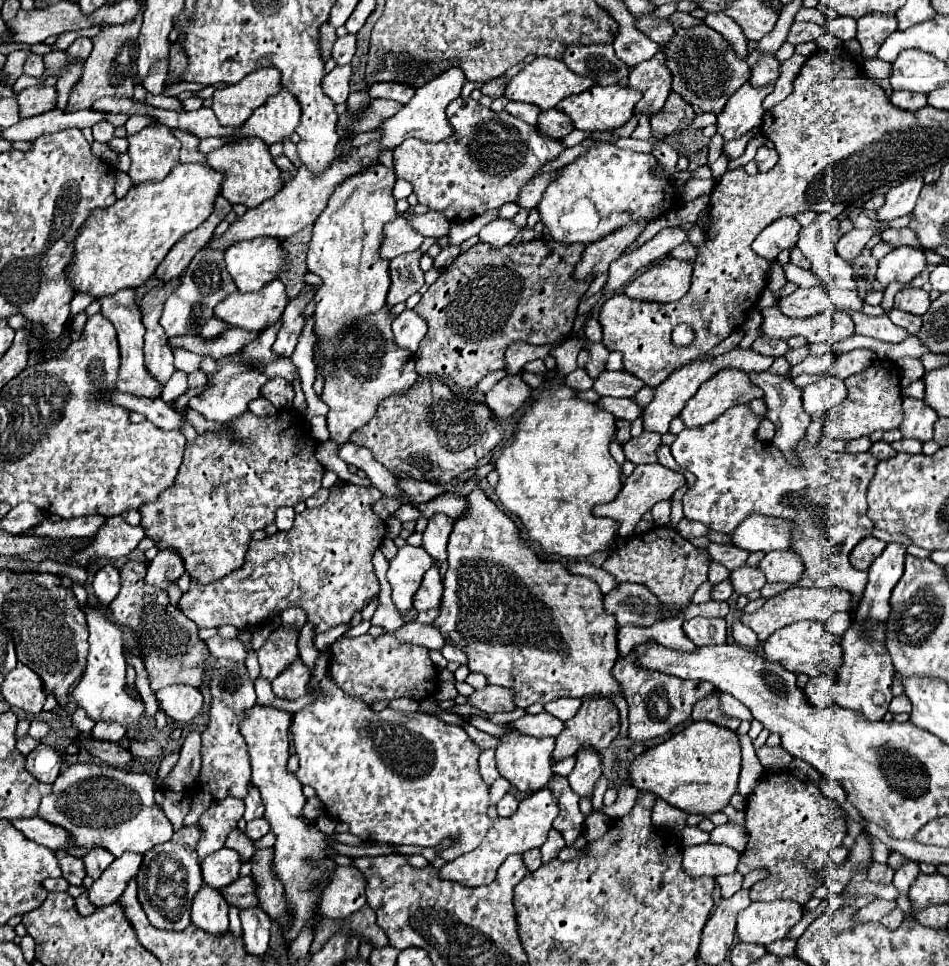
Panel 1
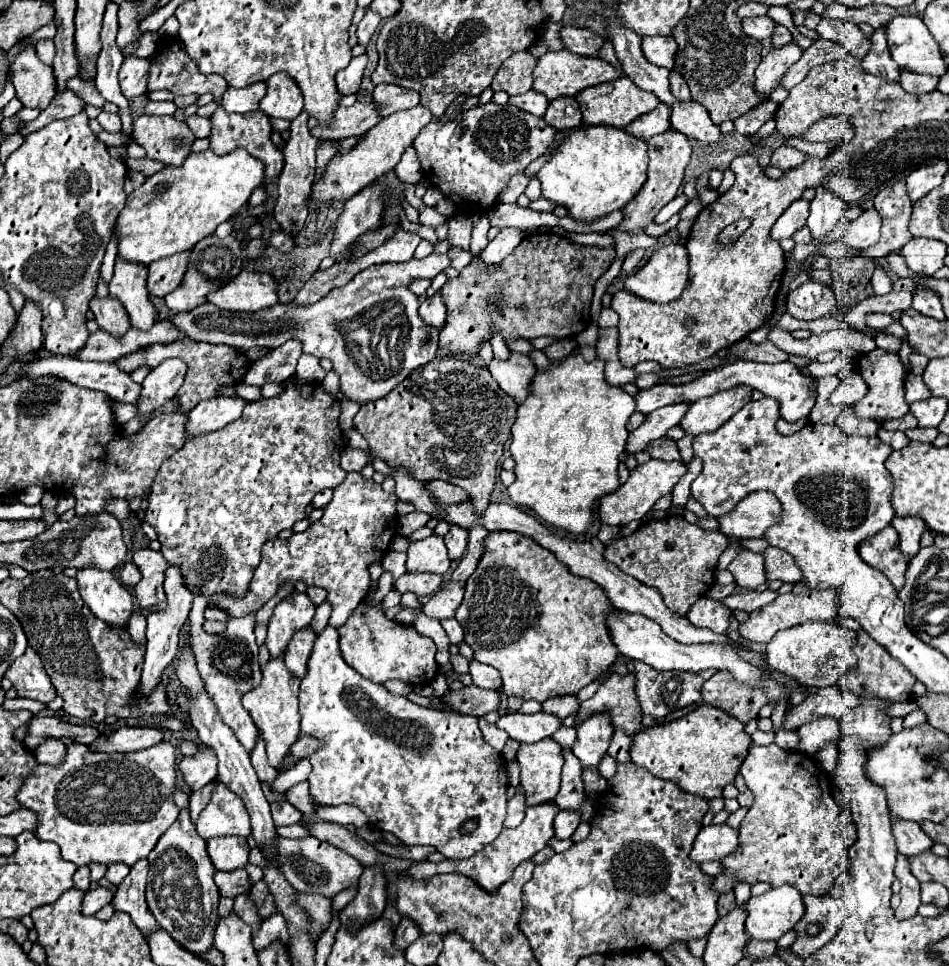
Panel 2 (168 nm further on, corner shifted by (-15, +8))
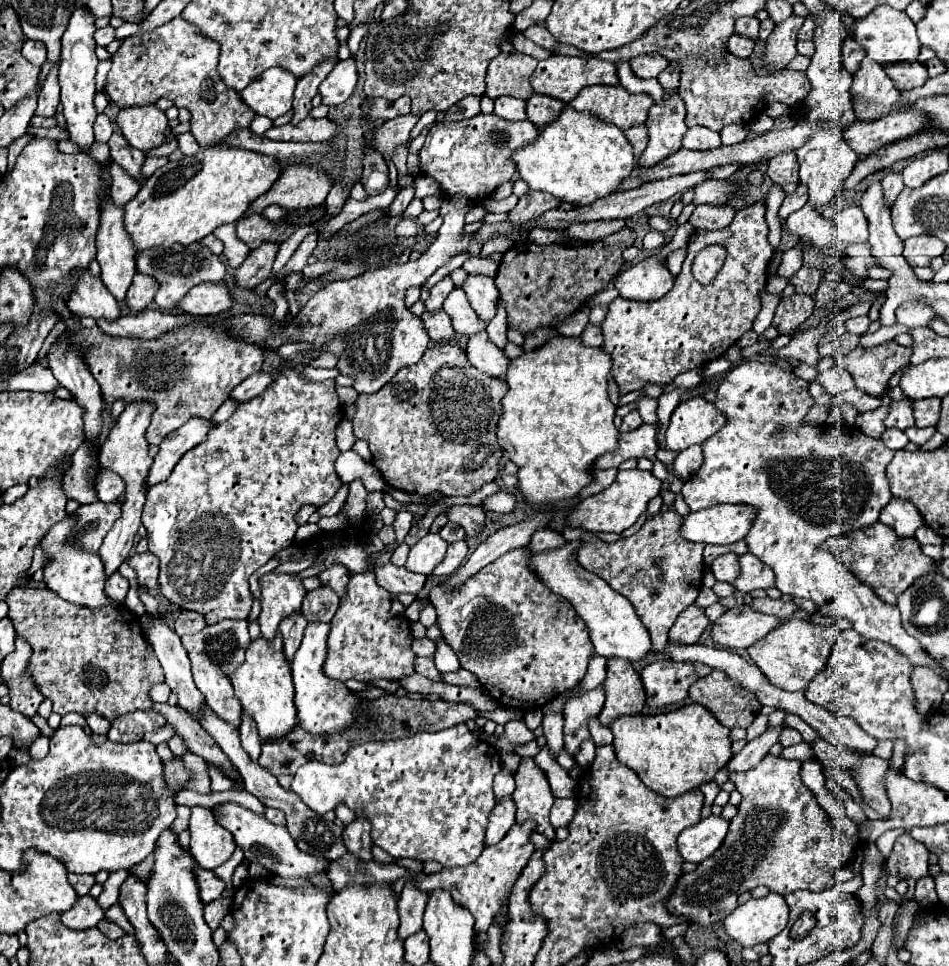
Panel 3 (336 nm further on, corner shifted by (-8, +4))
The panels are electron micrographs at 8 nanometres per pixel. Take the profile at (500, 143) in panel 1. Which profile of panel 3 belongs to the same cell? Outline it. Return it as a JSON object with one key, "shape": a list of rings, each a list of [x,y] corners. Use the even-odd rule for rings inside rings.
{"shape":[[[475,115],[455,123],[437,123],[429,129],[425,145],[419,151],[423,173],[433,177],[445,195],[461,193],[481,203],[493,191],[515,175],[511,153],[535,139],[539,129],[531,121],[507,121],[497,115]]]}

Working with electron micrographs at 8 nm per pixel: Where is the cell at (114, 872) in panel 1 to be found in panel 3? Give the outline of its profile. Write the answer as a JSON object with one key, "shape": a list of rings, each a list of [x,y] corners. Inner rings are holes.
{"shape":[[[91,895],[81,897],[67,913],[61,915],[61,923],[67,925],[69,929],[91,929],[97,927],[97,923],[105,917],[105,913],[101,911],[101,907],[97,907],[97,901],[93,901]]]}

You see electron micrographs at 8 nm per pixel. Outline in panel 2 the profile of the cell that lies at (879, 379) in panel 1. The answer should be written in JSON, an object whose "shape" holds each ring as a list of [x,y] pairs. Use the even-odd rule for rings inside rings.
{"shape":[[[882,349],[864,353],[860,359],[860,375],[868,385],[868,393],[858,403],[854,403],[856,417],[870,419],[870,421],[886,421],[886,419],[902,419],[906,413],[910,413],[910,405],[904,399],[906,373],[908,371],[896,353],[882,351]]]}

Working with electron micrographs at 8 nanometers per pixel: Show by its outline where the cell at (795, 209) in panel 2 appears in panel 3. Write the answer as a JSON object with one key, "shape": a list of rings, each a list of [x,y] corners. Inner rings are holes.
{"shape":[[[799,183],[799,187],[783,199],[781,209],[779,209],[779,219],[785,221],[793,211],[801,209],[805,203],[807,203],[807,187],[803,183]]]}

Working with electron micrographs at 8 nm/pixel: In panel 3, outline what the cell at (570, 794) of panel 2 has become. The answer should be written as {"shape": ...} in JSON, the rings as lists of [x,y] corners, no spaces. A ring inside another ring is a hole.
{"shape":[[[545,713],[541,727],[543,727],[549,749],[553,751],[553,757],[557,757],[557,753],[563,747],[563,715],[561,713]]]}

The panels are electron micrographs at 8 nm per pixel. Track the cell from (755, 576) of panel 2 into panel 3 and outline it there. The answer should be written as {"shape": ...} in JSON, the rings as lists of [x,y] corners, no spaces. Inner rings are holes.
{"shape":[[[727,553],[727,555],[719,555],[713,563],[711,563],[711,571],[715,575],[717,581],[727,581],[731,583],[737,577],[737,555],[735,553]]]}

